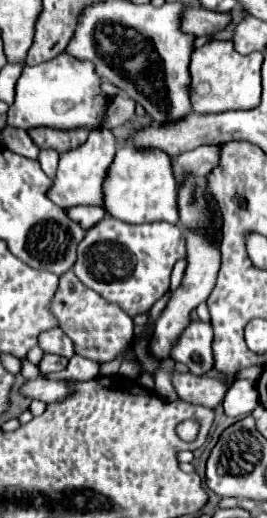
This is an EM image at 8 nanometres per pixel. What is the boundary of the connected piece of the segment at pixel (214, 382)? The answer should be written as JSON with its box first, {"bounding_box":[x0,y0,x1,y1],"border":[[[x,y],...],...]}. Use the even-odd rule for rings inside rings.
{"bounding_box":[172,369,232,409],"border":[[[174,369],[172,385],[180,399],[190,401],[190,403],[200,403],[200,405],[214,409],[222,403],[232,381],[224,381],[224,377],[216,377],[216,375],[196,377],[192,373],[180,373]]]}

